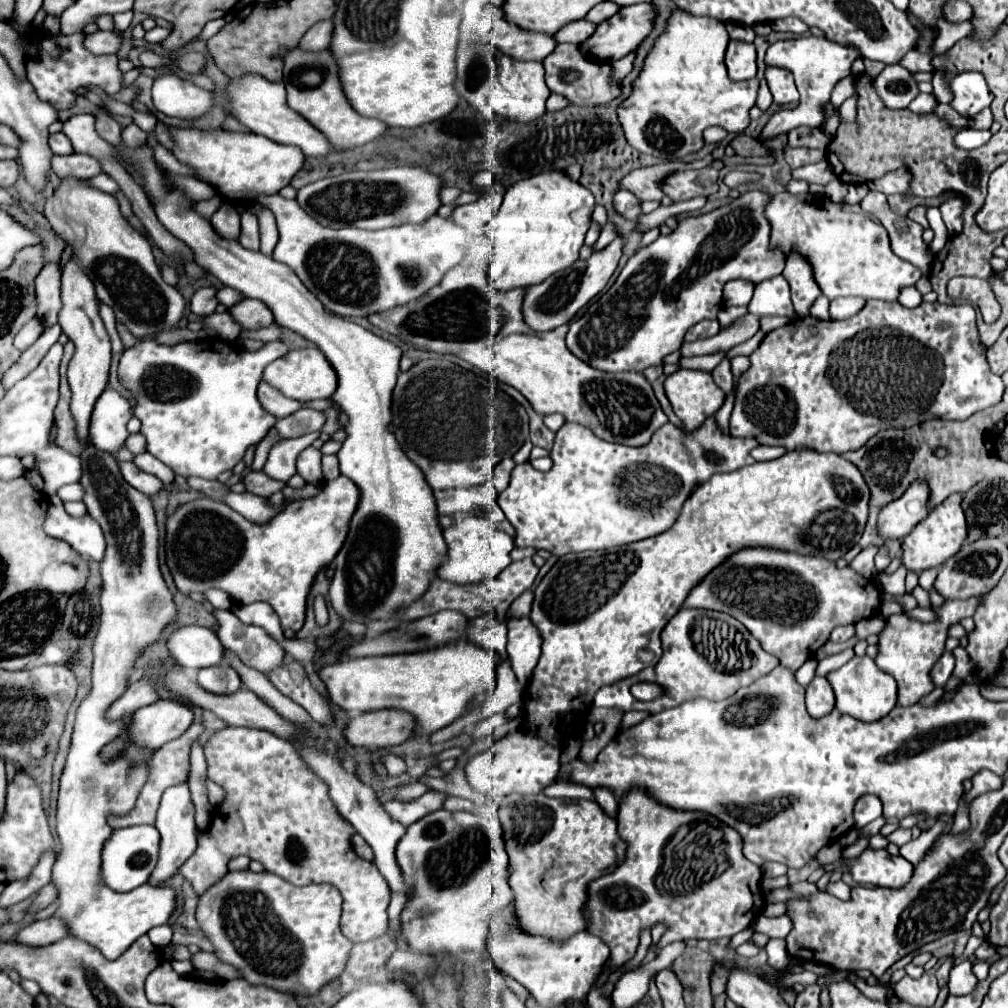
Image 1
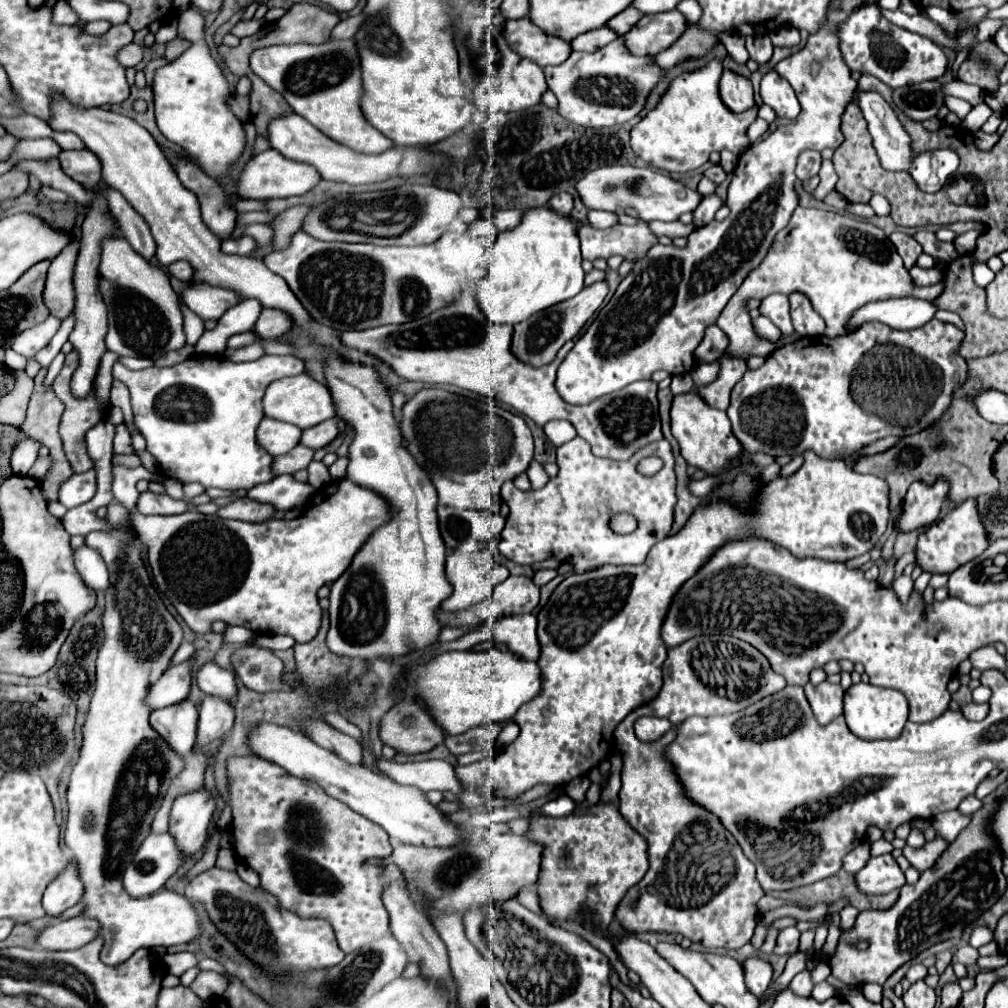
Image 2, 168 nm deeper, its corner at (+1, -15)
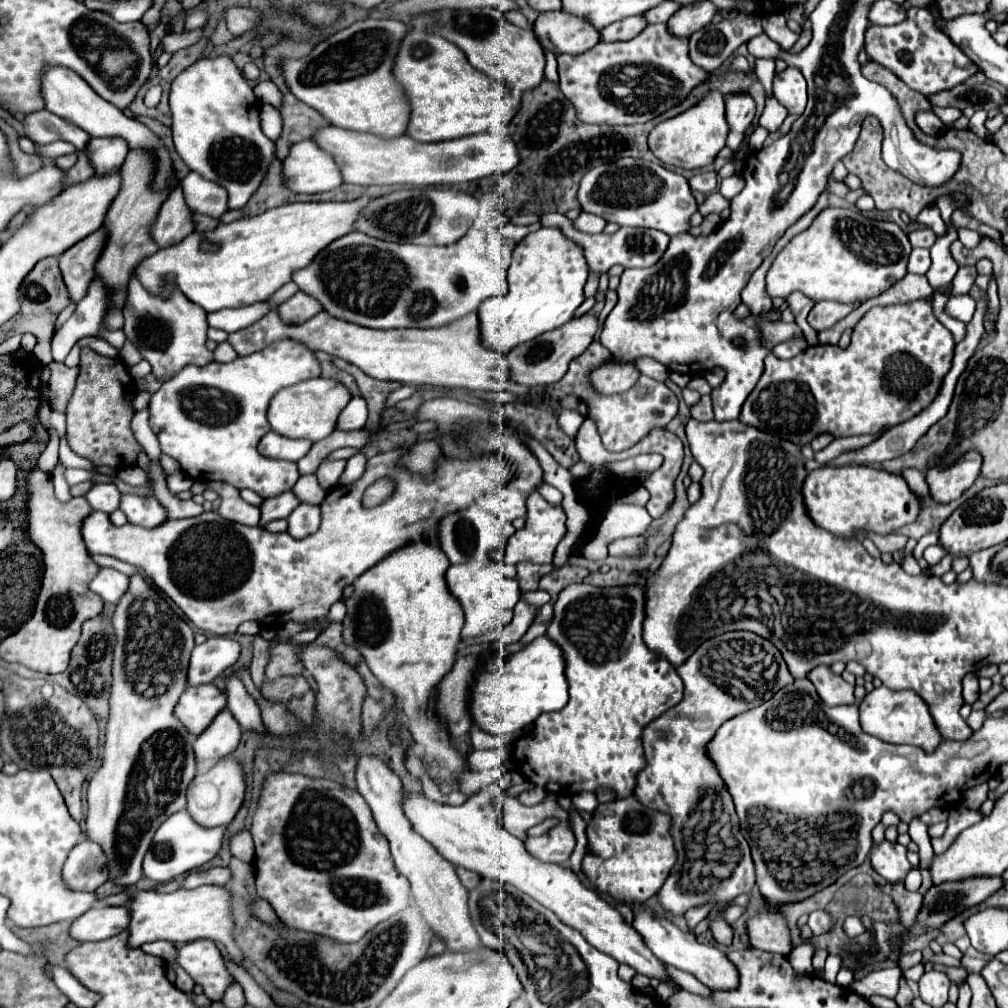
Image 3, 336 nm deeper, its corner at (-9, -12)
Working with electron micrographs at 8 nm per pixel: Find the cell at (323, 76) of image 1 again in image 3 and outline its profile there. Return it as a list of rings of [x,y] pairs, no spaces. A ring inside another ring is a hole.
[[[368,18],[362,22],[354,22],[352,26],[338,30],[332,34],[328,40],[320,42],[308,56],[302,58],[286,58],[282,60],[282,74],[286,80],[286,86],[290,86],[290,92],[318,110],[330,124],[346,130],[356,130],[356,132],[370,132],[374,136],[382,138],[394,138],[402,136],[406,132],[408,124],[408,114],[410,106],[404,100],[402,88],[392,76],[392,64],[396,50],[400,46],[400,40],[406,34],[406,24],[400,20],[390,20],[390,18]]]

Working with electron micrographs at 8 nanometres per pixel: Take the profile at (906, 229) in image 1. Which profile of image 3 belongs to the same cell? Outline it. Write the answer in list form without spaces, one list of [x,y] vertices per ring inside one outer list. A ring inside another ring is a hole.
[[[922,228],[922,230],[914,230],[908,234],[912,248],[930,248],[936,240],[936,234],[930,228]]]

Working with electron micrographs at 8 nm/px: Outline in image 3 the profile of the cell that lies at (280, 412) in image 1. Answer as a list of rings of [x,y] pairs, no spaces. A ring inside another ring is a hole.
[[[270,430],[262,440],[260,440],[260,454],[268,458],[278,458],[278,460],[290,460],[298,462],[308,450],[310,450],[310,440],[286,440],[284,436],[278,436],[274,430]]]

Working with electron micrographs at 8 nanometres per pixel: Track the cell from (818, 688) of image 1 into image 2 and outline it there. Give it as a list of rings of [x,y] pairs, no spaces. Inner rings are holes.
[[[828,681],[820,685],[808,683],[804,687],[806,697],[810,701],[810,707],[818,719],[818,723],[830,723],[838,715],[842,715],[842,699],[844,699],[844,689],[840,685],[832,685]]]

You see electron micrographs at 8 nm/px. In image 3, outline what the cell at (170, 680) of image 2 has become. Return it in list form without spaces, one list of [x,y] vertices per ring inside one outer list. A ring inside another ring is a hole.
[[[212,636],[192,650],[188,668],[188,686],[210,684],[218,674],[230,668],[240,654],[240,644],[228,638]]]

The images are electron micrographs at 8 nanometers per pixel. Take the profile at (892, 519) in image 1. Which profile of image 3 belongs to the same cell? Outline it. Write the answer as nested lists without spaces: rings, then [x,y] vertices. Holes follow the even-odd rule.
[[[968,452],[954,466],[948,468],[930,468],[926,472],[926,482],[930,488],[930,496],[938,504],[948,504],[958,500],[964,490],[972,486],[978,478],[982,458],[978,452]]]

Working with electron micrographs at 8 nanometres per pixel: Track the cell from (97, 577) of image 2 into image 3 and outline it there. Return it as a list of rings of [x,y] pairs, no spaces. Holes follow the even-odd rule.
[[[100,568],[96,578],[90,582],[90,590],[98,594],[104,602],[112,604],[118,604],[126,588],[128,588],[128,576],[114,568]]]

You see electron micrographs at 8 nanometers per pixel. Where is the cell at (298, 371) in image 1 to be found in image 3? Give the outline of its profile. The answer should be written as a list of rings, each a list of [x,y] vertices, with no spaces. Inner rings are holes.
[[[310,378],[302,380],[290,388],[282,388],[272,400],[268,408],[268,422],[274,432],[288,436],[288,438],[308,438],[312,442],[318,442],[326,438],[338,420],[338,414],[346,404],[350,402],[352,394],[338,382],[328,378]]]

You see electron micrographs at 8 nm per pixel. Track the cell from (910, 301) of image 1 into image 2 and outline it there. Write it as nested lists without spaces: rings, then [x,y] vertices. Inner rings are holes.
[[[916,297],[870,303],[852,313],[846,323],[846,331],[854,331],[856,327],[868,321],[880,321],[894,329],[916,329],[928,323],[936,311],[938,307],[934,307],[932,301],[922,301]]]

